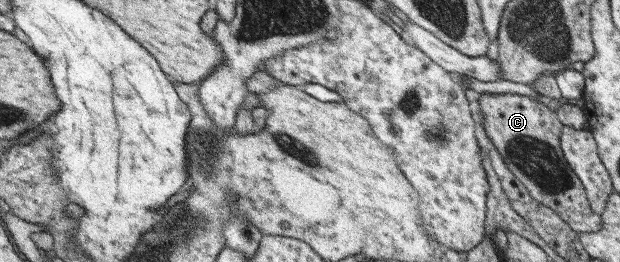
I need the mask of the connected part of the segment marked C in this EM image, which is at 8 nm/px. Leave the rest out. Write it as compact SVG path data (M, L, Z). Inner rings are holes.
M482 93L476 97L476 110L478 110L481 114L481 122L486 137L490 140L491 144L494 146L494 149L497 150L498 154L503 158L505 166L513 174L514 178L517 178L525 186L524 188L526 189L526 192L528 192L528 195L533 200L540 202L540 204L545 205L547 208L550 208L552 211L554 211L574 232L577 232L578 234L581 232L598 232L601 226L600 215L589 208L588 198L585 197L585 190L581 184L581 181L579 180L578 176L576 176L566 164L565 156L561 153L561 140L558 140L558 137L561 136L563 125L558 120L556 113L552 110L549 110L545 105L542 105L542 103L536 101L536 99L518 94Z

